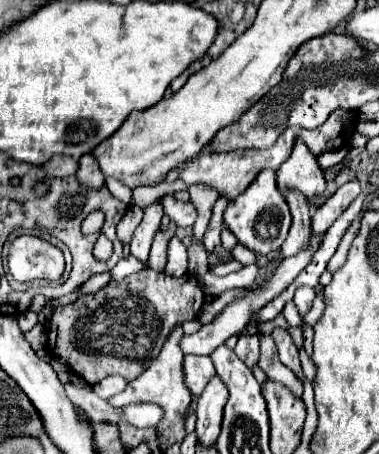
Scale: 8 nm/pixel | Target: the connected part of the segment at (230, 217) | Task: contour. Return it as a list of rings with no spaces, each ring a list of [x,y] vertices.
[[[264,169],[244,193],[232,199],[224,211],[224,223],[236,235],[236,239],[254,253],[268,255],[272,251],[278,251],[286,241],[290,229],[290,209],[286,199],[278,191],[276,171]]]

